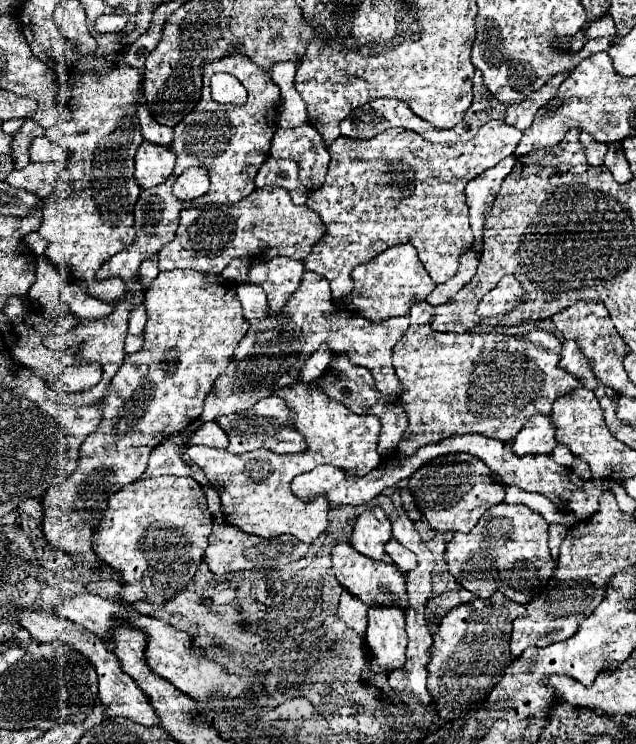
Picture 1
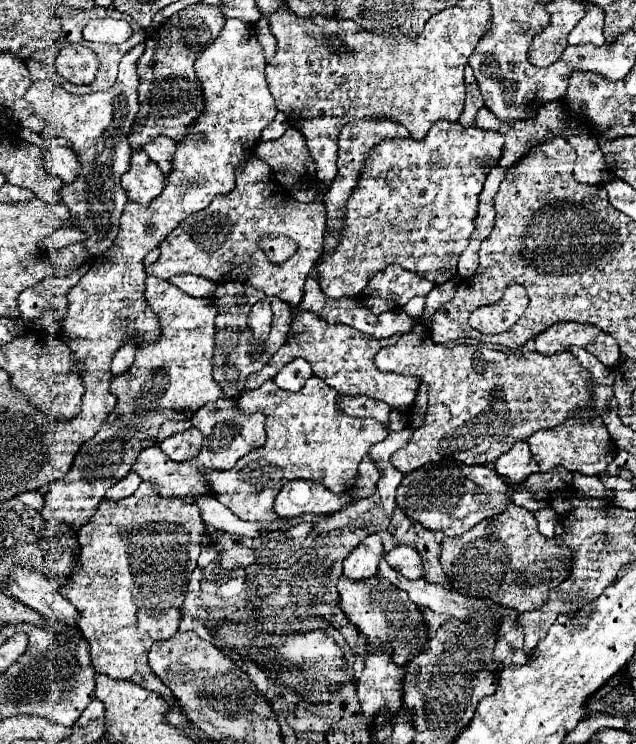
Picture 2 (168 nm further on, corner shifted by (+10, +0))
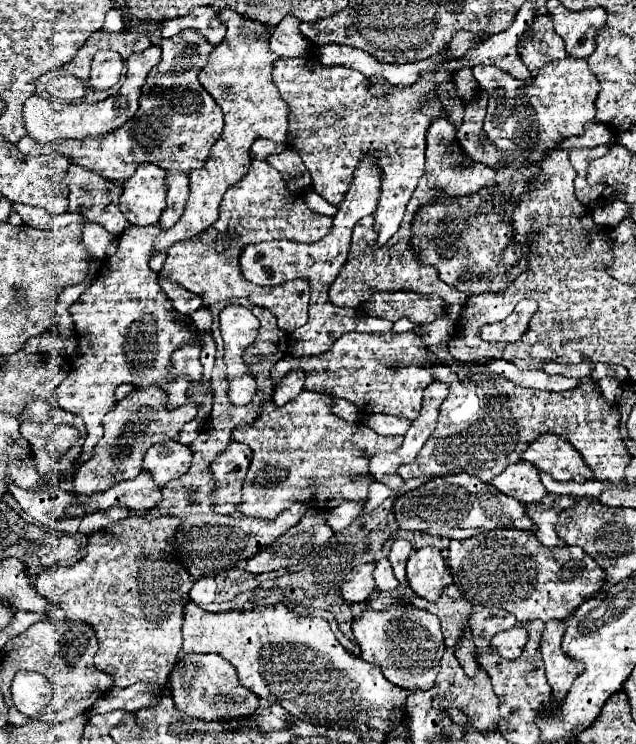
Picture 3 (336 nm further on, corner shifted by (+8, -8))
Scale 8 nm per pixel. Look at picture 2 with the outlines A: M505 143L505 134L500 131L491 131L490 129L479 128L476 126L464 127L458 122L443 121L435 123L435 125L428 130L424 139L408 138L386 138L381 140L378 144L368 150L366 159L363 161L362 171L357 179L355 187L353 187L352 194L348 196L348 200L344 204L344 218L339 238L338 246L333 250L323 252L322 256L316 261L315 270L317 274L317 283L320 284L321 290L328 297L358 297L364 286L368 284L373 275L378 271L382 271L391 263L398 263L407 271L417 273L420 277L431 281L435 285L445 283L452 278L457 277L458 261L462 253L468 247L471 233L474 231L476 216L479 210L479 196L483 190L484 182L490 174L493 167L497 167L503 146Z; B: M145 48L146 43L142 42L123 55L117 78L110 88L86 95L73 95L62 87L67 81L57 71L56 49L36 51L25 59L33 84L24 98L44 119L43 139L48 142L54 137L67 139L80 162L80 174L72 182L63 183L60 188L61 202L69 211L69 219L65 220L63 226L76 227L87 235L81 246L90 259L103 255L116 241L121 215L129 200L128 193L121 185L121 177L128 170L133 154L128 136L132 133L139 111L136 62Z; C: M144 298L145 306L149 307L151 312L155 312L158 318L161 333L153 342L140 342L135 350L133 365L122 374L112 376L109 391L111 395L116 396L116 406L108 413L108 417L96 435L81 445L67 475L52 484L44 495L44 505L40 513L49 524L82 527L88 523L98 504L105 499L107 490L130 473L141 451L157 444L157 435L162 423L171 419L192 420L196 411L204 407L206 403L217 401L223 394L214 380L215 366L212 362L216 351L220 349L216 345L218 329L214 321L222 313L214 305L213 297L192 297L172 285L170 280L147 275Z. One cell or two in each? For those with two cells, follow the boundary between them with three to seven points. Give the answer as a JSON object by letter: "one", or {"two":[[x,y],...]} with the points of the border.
{"A":"one","B":{"two":[[33,82],[46,79],[61,85]]},"C":"one"}

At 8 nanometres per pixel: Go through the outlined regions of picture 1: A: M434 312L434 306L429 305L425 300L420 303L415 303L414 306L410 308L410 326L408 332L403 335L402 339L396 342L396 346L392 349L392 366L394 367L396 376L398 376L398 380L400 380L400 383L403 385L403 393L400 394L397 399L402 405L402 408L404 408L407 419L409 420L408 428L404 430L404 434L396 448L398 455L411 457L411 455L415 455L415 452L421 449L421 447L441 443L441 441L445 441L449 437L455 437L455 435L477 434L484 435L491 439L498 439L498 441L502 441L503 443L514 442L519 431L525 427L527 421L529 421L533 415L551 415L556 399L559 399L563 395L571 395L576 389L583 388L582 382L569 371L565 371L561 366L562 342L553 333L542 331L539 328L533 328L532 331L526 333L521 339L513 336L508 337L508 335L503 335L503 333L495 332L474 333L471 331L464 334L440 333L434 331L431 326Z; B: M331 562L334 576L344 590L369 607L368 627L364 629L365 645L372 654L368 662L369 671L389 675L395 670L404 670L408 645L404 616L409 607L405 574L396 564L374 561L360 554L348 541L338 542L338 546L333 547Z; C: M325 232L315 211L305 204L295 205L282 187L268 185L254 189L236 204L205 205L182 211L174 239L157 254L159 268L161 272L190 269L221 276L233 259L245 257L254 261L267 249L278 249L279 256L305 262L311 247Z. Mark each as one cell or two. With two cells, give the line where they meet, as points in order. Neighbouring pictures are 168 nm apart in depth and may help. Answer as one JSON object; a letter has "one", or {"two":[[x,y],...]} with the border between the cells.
{"A":"one","B":{"two":[[369,608],[375,604],[396,604],[404,612]]},"C":"one"}

